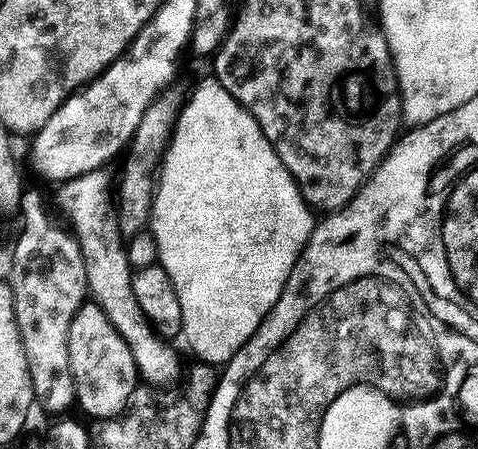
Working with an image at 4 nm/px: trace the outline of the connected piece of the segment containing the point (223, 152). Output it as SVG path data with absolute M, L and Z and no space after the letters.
M208 78L208 80L201 81L186 97L184 106L179 112L179 120L175 124L175 131L171 133L171 143L167 146L167 153L164 154L163 163L157 173L155 203L151 205L149 231L155 236L158 263L162 264L169 274L177 290L177 298L181 302L182 339L187 339L188 346L199 355L198 359L202 363L212 366L226 365L227 361L234 358L237 350L255 333L257 326L269 314L269 310L283 293L283 287L297 262L299 253L309 242L311 231L315 228L317 220L311 215L313 215L311 205L299 193L298 184L281 162L281 158L275 153L275 147L267 141L265 134L259 129L259 123L220 86L218 80Z

